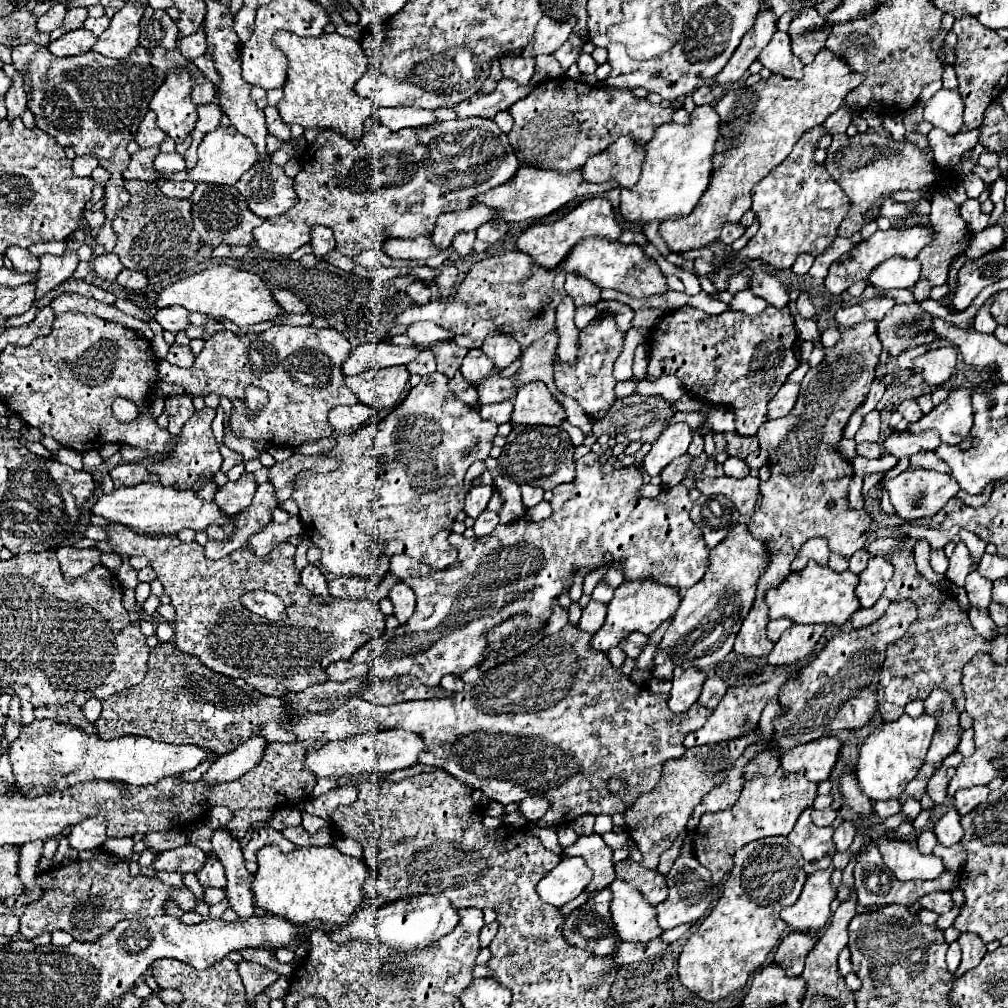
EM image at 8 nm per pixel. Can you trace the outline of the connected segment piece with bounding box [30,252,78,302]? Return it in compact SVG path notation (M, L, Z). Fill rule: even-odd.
M64 252L62 256L44 254L40 256L40 268L36 272L36 278L30 280L36 286L36 302L46 296L52 288L56 288L60 282L68 280L72 272L78 266L78 254L76 252Z

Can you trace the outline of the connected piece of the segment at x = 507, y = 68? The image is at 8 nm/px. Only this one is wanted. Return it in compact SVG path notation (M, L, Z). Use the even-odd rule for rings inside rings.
M500 58L500 66L502 66L502 74L510 80L516 80L518 84L528 84L530 78L534 76L534 58Z

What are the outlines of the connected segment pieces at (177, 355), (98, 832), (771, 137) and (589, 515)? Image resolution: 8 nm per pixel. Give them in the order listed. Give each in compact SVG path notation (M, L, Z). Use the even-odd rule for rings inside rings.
M170 346L170 352L168 352L168 362L170 364L176 364L180 368L190 368L194 364L194 354L190 350L190 346Z
M92 816L70 826L68 842L74 850L94 850L100 848L104 840L106 840L106 824L102 816Z
M824 48L812 64L804 66L802 80L770 76L750 88L728 90L716 104L716 112L722 118L722 138L716 142L714 172L708 192L704 192L688 216L660 224L658 232L668 250L674 254L686 254L718 240L722 224L726 220L740 220L750 208L752 186L768 176L768 172L790 154L804 132L820 126L832 112L836 112L842 106L844 96L862 80L864 76L852 72L840 58Z
M588 452L584 458L576 460L576 478L568 484L558 484L552 492L552 516L548 520L542 520L542 522L530 522L530 520L518 520L518 522L512 522L512 524L498 524L496 530L484 538L466 538L462 534L456 534L452 532L448 536L448 542L458 550L458 558L454 564L450 564L448 568L444 570L430 570L428 566L420 566L420 564L414 564L412 558L404 556L404 554L396 554L390 558L390 574L400 578L404 584L408 584L414 594L416 594L416 610L414 614L410 616L410 620L406 620L404 624L396 626L394 630L386 630L382 636L362 644L354 654L352 654L352 662L368 662L370 666L370 678L392 678L392 676L402 676L402 674L410 674L410 676L416 676L420 678L422 684L426 686L438 686L440 684L440 678L446 676L446 674L454 674L454 676L462 676L466 670L474 668L474 666L480 666L486 658L486 646L488 646L488 632L492 628L496 628L498 624L506 622L508 618L516 616L516 614L522 614L526 618L538 618L538 620L550 620L552 616L552 600L556 600L572 582L574 582L574 576L576 576L576 570L578 568L600 568L600 564L604 562L604 556L610 554L612 556L612 566L614 568L622 568L624 570L624 576L626 580L640 580L640 578L654 578L656 582L660 584L666 584L666 586L676 586L680 590L686 590L690 588L692 584L696 584L706 568L708 568L708 548L704 544L704 538L700 536L700 528L696 528L696 524L692 524L690 516L688 516L688 510L692 508L692 500L688 498L688 488L684 484L678 484L674 488L664 488L656 498L640 498L638 496L638 488L642 486L642 474L634 468L634 466L622 466L622 468L614 468L610 474L602 474L600 470L600 458L594 454L594 452Z

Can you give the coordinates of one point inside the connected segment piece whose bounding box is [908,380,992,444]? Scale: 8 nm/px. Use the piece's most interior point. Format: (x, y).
(953, 419)

